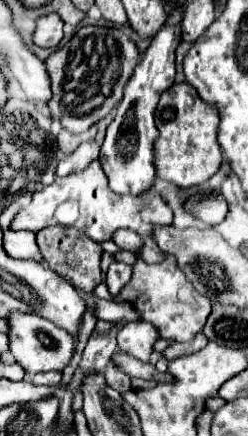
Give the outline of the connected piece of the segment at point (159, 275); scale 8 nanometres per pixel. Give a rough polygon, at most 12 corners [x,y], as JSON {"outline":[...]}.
{"outline":[[141,257],[115,301],[163,339],[193,341],[211,315],[175,257]]}

